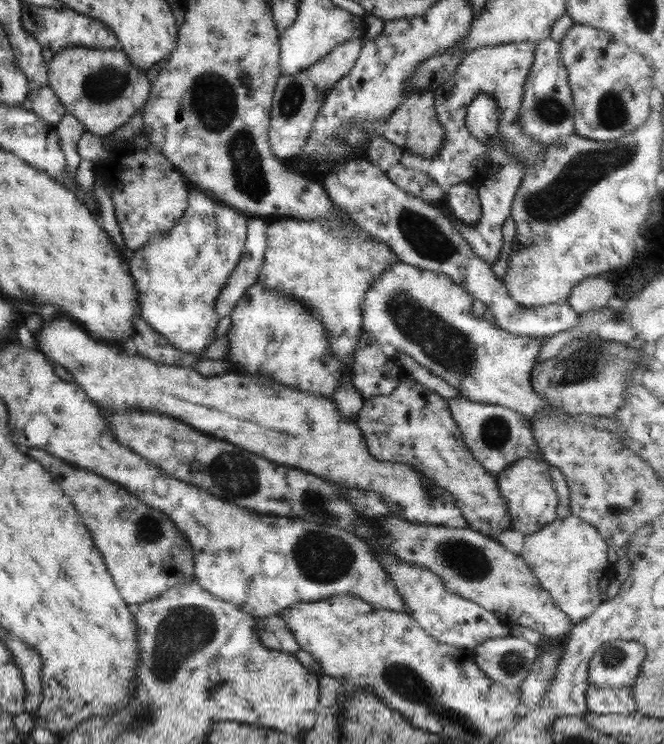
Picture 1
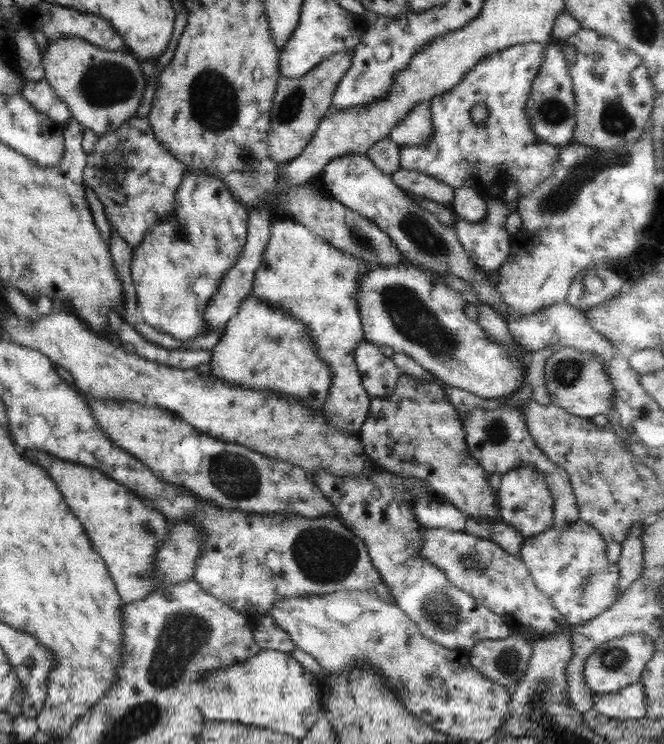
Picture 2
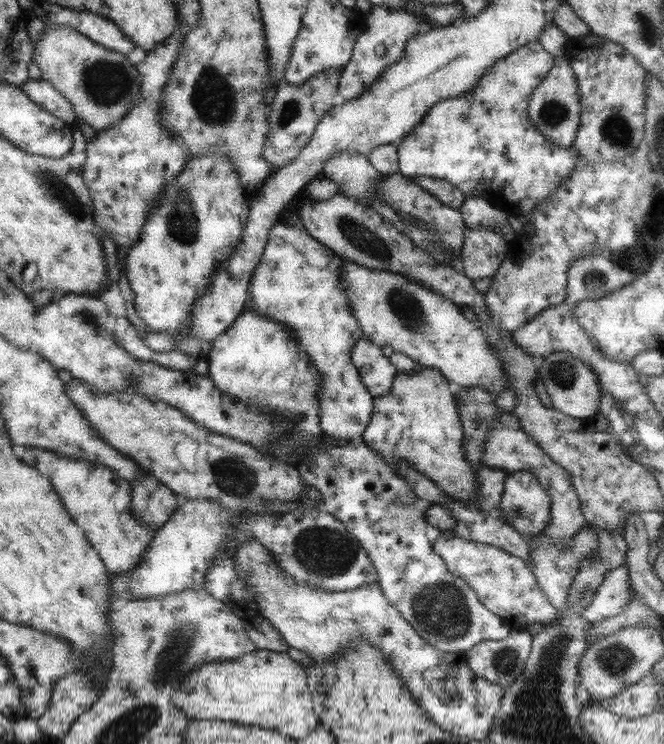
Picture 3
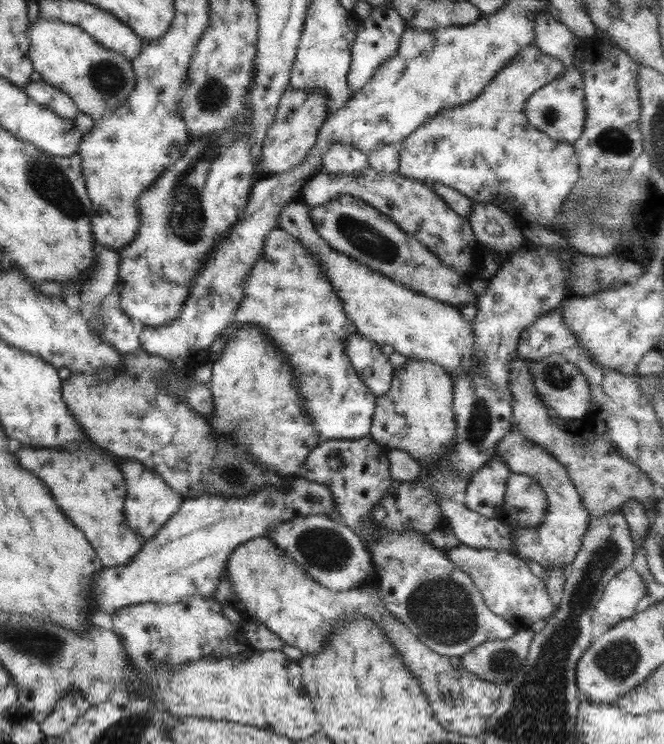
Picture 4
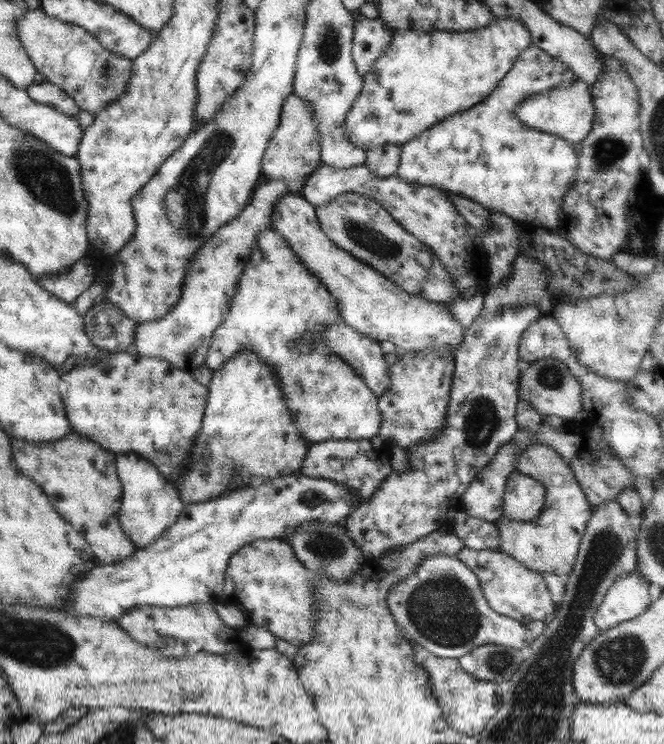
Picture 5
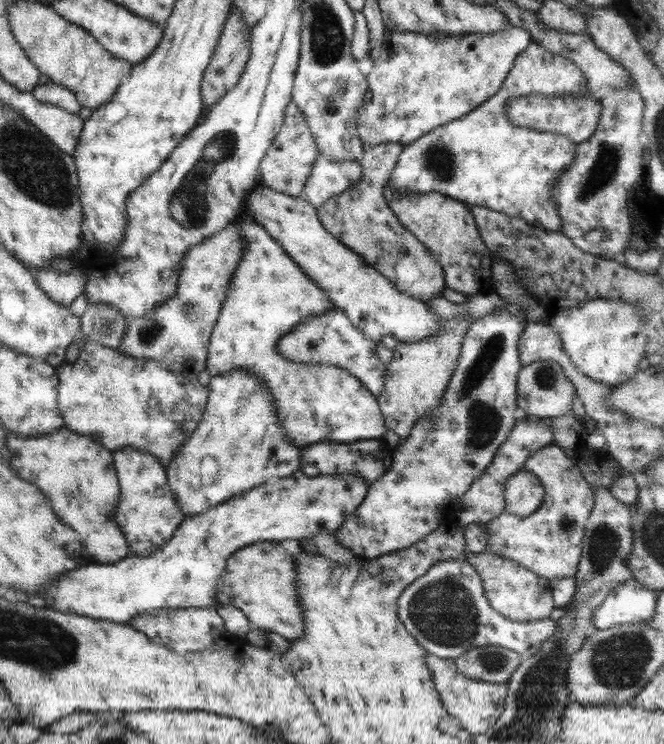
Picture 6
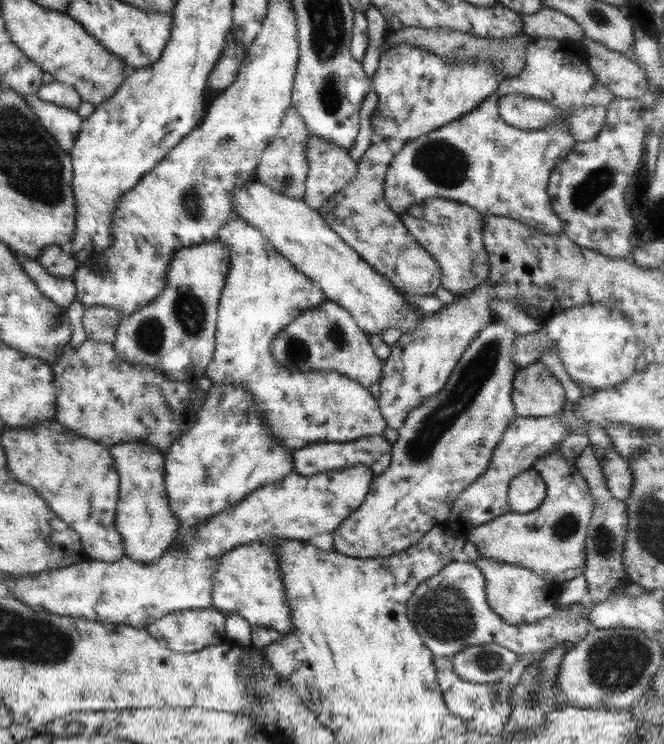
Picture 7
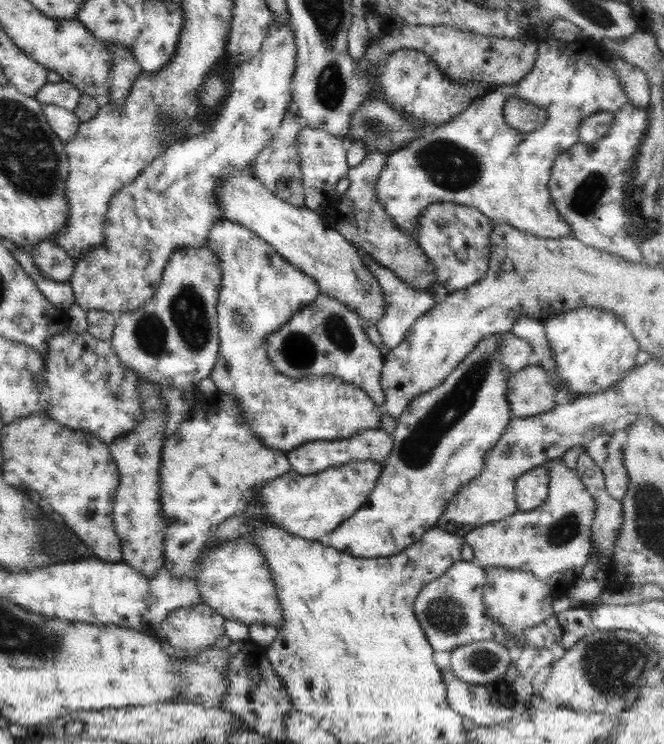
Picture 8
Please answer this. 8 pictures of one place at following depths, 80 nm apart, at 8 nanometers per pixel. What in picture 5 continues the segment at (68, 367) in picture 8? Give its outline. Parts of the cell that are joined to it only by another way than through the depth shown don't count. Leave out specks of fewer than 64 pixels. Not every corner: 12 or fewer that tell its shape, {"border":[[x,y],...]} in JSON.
{"border":[[133,352],[61,372],[71,430],[173,484],[206,387]]}

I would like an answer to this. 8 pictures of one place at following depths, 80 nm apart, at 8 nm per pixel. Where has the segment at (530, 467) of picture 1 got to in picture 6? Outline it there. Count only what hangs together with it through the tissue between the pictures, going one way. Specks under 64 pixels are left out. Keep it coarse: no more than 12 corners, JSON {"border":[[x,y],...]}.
{"border":[[514,472],[503,485],[504,511],[529,516],[545,499],[539,479]]}

